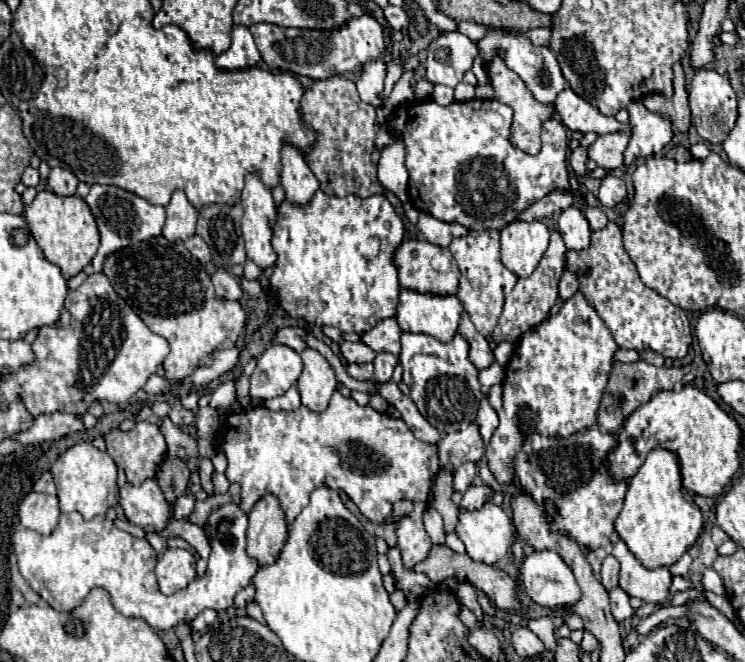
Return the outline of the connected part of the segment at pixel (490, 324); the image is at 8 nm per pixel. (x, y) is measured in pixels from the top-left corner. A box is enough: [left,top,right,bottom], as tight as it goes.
[449,230,515,336]

